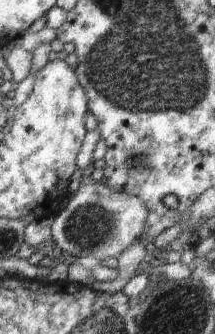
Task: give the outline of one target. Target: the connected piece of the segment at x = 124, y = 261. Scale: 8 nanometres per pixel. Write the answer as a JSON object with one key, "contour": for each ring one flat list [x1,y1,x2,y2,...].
{"contour":[[140,242,131,244,119,254,117,260,119,274,117,274,117,278,111,280,111,282,91,282,89,288,95,291,101,290,101,292,122,292,123,286,129,282,129,278,136,276,136,270,146,262,147,252,145,246]]}

